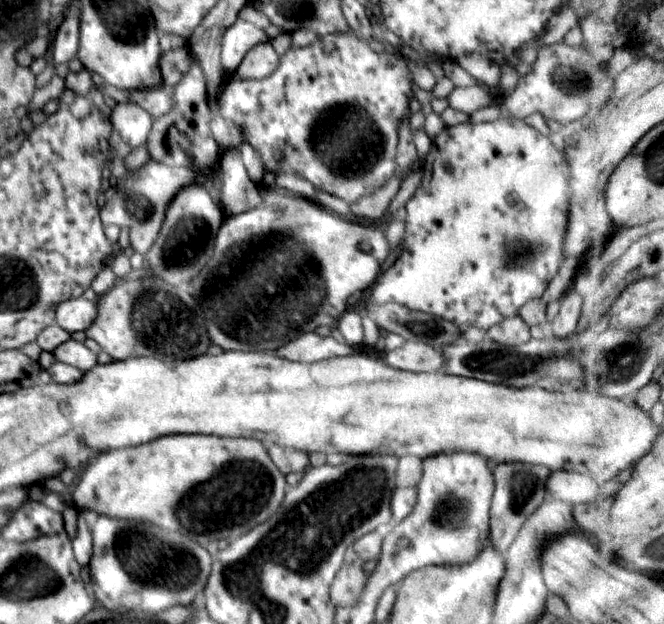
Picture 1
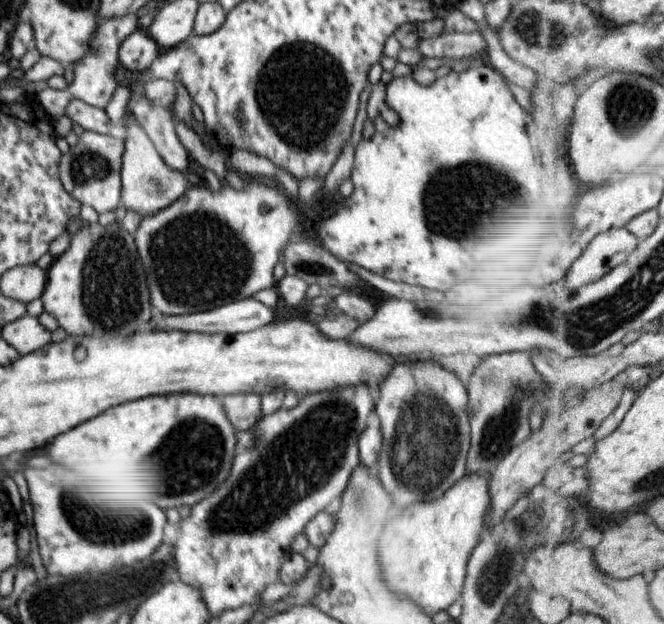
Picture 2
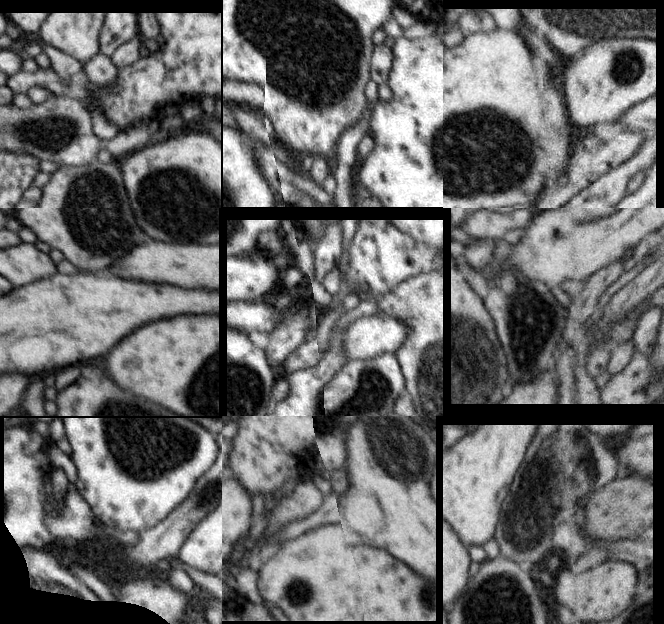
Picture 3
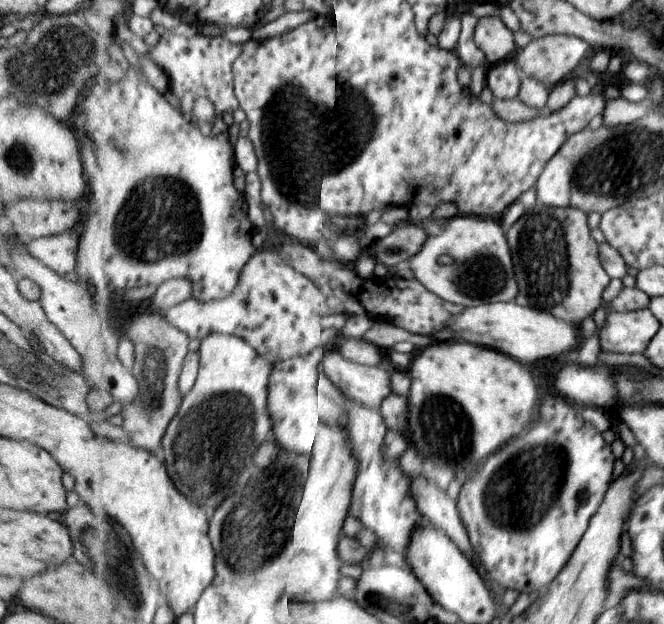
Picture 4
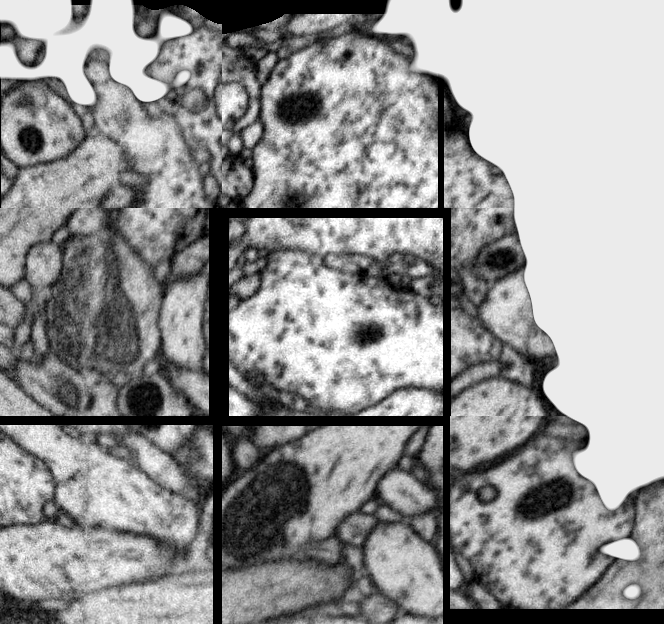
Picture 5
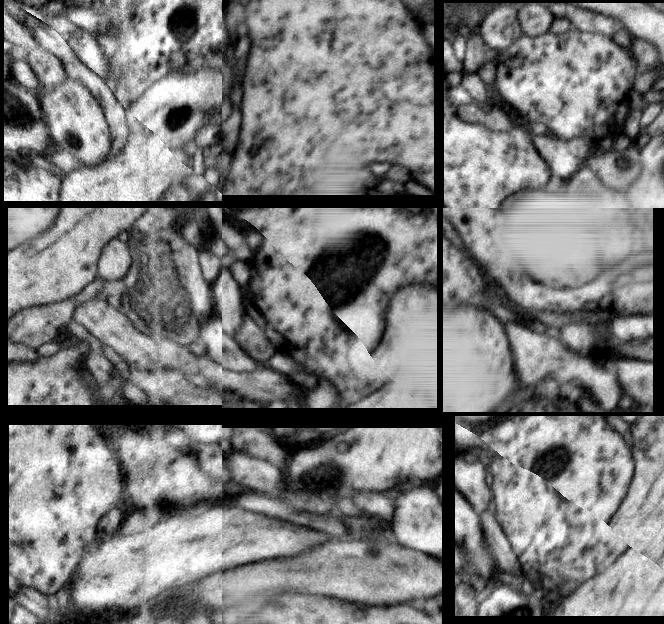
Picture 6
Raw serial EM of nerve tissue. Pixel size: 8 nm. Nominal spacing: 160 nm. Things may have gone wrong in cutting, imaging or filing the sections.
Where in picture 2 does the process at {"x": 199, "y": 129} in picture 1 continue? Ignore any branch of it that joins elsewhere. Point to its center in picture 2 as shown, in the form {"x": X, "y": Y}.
{"x": 157, "y": 125}

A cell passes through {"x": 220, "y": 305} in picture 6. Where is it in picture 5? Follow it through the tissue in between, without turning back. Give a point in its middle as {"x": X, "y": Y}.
{"x": 184, "y": 303}

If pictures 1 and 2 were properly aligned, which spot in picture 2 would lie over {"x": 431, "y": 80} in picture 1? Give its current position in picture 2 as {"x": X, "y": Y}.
{"x": 379, "y": 28}

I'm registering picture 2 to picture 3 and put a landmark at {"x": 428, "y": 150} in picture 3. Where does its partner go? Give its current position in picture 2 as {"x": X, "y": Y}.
{"x": 420, "y": 203}

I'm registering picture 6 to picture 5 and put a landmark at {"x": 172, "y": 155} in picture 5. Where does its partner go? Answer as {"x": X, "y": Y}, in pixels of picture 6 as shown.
{"x": 171, "y": 122}

